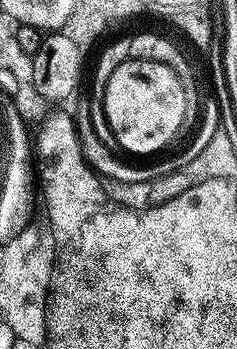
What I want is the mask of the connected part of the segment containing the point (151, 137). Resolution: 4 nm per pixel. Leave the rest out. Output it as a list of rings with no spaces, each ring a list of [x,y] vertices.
[[[130,59],[119,61],[119,66],[109,77],[101,100],[103,113],[107,116],[107,125],[111,128],[116,143],[127,153],[151,153],[147,155],[158,154],[174,139],[185,119],[185,105],[185,91],[173,70],[161,63]]]

